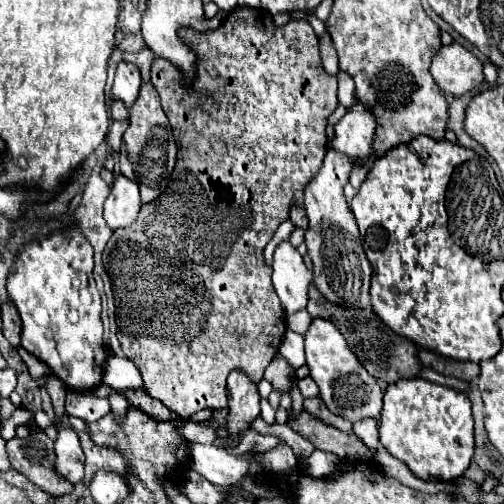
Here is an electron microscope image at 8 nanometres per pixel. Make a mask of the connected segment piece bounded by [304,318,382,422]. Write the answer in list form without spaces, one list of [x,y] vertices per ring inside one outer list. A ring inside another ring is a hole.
[[[312,318],[308,330],[304,332],[304,348],[306,348],[306,366],[310,368],[310,376],[314,378],[314,382],[320,386],[320,398],[326,402],[328,410],[334,412],[338,410],[338,414],[350,422],[356,422],[356,420],[362,420],[362,418],[376,418],[380,416],[380,410],[382,410],[382,392],[380,392],[380,386],[376,382],[376,378],[372,378],[364,366],[358,362],[358,358],[350,352],[344,336],[336,330],[336,326],[332,326],[330,320],[324,320],[324,318]]]

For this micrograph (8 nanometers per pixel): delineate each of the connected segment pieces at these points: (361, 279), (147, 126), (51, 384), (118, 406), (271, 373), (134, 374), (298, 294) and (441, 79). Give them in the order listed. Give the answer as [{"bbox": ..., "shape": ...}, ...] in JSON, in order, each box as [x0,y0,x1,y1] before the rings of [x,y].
[{"bbox":[304,150,372,308],"shape":[[[328,150],[320,172],[310,180],[304,194],[304,206],[310,220],[306,230],[308,256],[314,262],[314,284],[328,300],[344,300],[344,296],[358,296],[361,308],[371,308],[370,278],[372,268],[364,254],[354,214],[344,198],[342,188],[348,184],[354,160],[346,154]]]},{"bbox":[120,82,176,202],"shape":[[[142,82],[140,94],[136,102],[130,108],[130,126],[122,134],[122,148],[120,148],[120,172],[132,180],[138,182],[142,202],[152,202],[160,196],[160,190],[168,184],[176,162],[176,142],[172,136],[172,128],[168,124],[168,118],[160,106],[160,98],[156,88],[150,82]]]},{"bbox":[46,378,66,418],"shape":[[[48,378],[46,380],[46,390],[48,394],[52,396],[52,402],[54,402],[54,412],[58,418],[64,416],[64,398],[66,398],[66,386],[58,380],[58,378]]]},{"bbox":[108,392,130,418],"shape":[[[112,392],[112,396],[108,398],[110,400],[110,406],[112,406],[112,412],[116,414],[116,418],[124,418],[124,410],[130,406],[128,400],[124,396],[120,396],[118,392]]]},{"bbox":[264,356,296,394],"shape":[[[276,356],[270,366],[264,372],[264,378],[272,384],[272,388],[280,394],[290,394],[292,382],[296,380],[296,372],[288,366],[288,362],[282,356]]]},{"bbox":[102,356,142,390],"shape":[[[110,356],[106,360],[102,384],[110,384],[115,390],[142,390],[140,372],[136,370],[136,366],[128,358],[118,358],[118,356]]]},{"bbox":[272,242,312,314],"shape":[[[290,242],[278,244],[274,250],[272,268],[272,286],[282,300],[286,314],[294,314],[300,308],[306,308],[312,272],[304,266],[300,252]]]},{"bbox":[430,42,484,96],"shape":[[[458,42],[442,46],[438,54],[434,54],[430,72],[434,76],[434,82],[444,92],[450,92],[454,96],[470,92],[484,80],[482,62]]]}]

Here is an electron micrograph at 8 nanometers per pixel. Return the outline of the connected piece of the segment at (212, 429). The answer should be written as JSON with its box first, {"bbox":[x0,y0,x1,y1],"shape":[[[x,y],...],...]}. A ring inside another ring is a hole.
{"bbox":[178,420,220,444],"shape":[[[204,420],[204,422],[188,422],[182,426],[178,432],[182,438],[188,442],[198,442],[198,444],[216,444],[216,430],[220,424],[216,420]]]}

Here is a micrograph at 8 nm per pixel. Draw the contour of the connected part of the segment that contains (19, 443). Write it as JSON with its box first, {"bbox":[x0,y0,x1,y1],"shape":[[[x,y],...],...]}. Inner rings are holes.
{"bbox":[6,426,72,496],"shape":[[[36,426],[28,438],[12,438],[6,444],[12,468],[52,496],[70,494],[72,484],[56,474],[54,442]]]}

